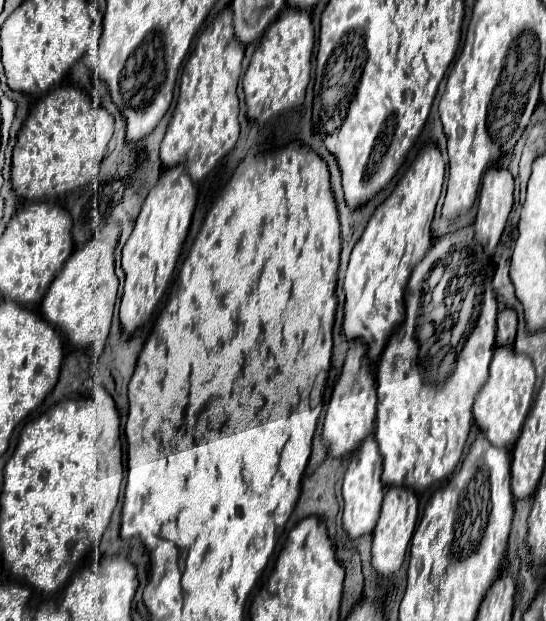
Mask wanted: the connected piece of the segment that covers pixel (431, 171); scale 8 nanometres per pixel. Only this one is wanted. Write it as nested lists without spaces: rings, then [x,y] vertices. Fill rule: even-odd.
[[[431,142],[419,152],[419,156],[413,160],[413,164],[405,170],[401,180],[397,182],[395,190],[391,192],[391,196],[381,206],[375,208],[375,212],[371,214],[371,218],[365,226],[363,236],[359,238],[359,242],[355,244],[355,248],[351,252],[347,276],[345,276],[347,302],[345,302],[343,332],[349,340],[357,338],[357,340],[365,342],[369,348],[369,358],[373,362],[379,358],[393,328],[397,328],[405,320],[405,300],[403,300],[405,284],[407,284],[409,274],[415,268],[415,264],[425,256],[425,252],[431,246],[431,220],[433,220],[433,212],[435,212],[437,200],[441,194],[443,178],[445,178],[445,164],[443,164],[437,144]]]

